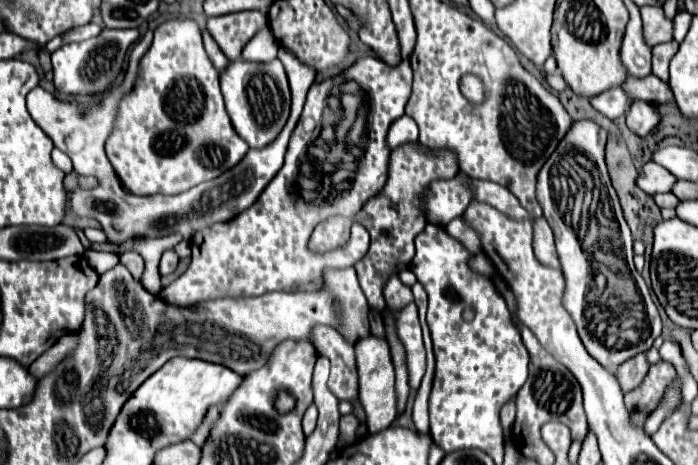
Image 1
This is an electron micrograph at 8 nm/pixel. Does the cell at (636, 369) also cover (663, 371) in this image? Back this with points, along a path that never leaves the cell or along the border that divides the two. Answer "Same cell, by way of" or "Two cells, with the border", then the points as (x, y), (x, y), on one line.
Two cells, with the border (623, 393), (637, 388), (642, 383), (651, 365)

